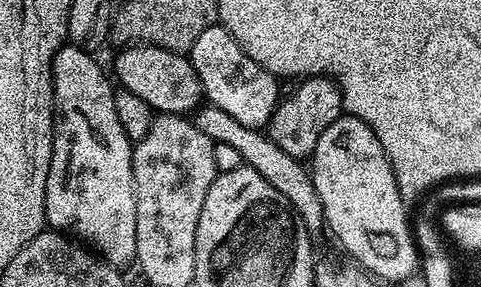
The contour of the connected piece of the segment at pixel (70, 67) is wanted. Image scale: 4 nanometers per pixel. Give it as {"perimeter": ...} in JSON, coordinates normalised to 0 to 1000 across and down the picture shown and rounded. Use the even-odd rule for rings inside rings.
{"perimeter":[[[148,150],[127,157],[125,174],[108,195],[108,537],[104,596],[96,610],[91,767],[102,801],[189,861],[229,923],[260,930],[283,906],[287,707],[274,578],[279,495],[266,481],[262,456],[254,456],[254,425],[237,373],[243,314],[220,240],[216,258],[214,233],[200,206],[193,188]]]}

